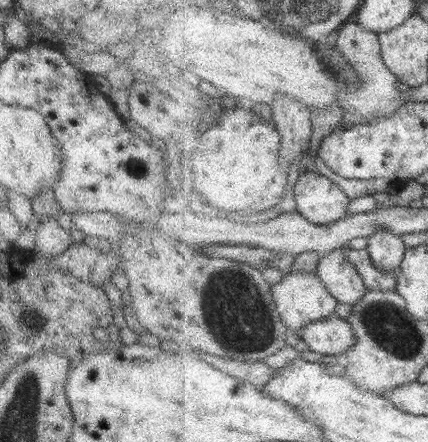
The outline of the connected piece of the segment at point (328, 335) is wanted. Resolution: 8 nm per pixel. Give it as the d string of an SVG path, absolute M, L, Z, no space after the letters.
M336 314L312 321L300 330L300 334L308 343L310 351L322 355L342 354L356 342L351 324Z

